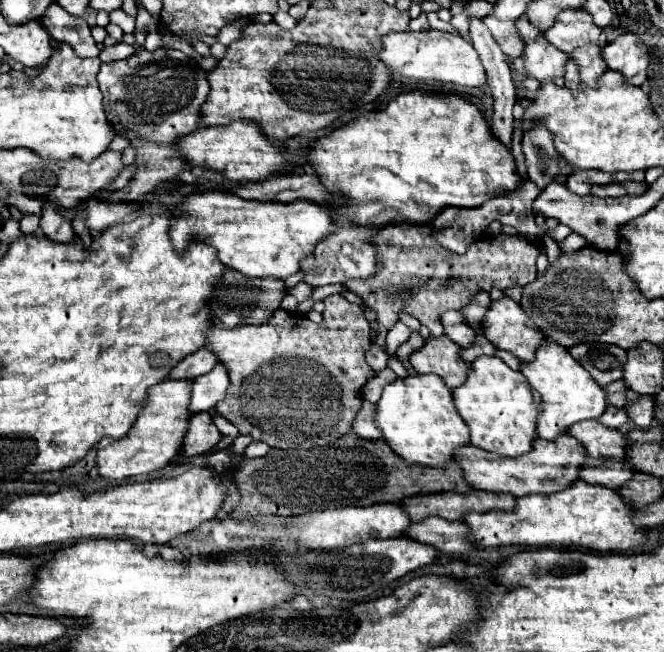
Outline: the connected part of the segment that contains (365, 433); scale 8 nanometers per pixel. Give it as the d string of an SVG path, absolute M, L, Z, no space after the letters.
M363 401L361 409L357 411L357 417L353 421L353 431L363 439L381 439L381 433L377 431L373 423L373 409L375 405L369 401Z

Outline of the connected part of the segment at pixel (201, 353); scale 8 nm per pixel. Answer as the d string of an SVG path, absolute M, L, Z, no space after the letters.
M199 349L191 355L187 355L185 359L181 359L173 369L171 373L167 375L167 379L195 379L199 375L205 375L207 371L213 369L215 365L215 355L211 355L207 349Z

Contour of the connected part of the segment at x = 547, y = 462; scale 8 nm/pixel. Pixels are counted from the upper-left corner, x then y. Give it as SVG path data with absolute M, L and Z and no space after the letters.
M559 435L559 439L553 441L537 437L533 449L527 455L519 457L497 457L473 445L463 445L453 451L453 461L459 463L467 483L473 489L483 489L491 493L509 493L513 497L523 497L531 493L549 495L555 491L563 491L567 485L577 481L583 457L585 449L579 443L575 443L575 439L569 435Z

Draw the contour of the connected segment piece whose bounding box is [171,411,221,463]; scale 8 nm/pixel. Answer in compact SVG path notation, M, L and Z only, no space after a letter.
M195 413L191 415L191 427L187 427L187 435L183 437L183 451L179 451L179 459L173 459L171 463L177 463L185 457L195 457L201 453L207 453L213 449L219 441L221 433L213 425L211 415L205 413Z

